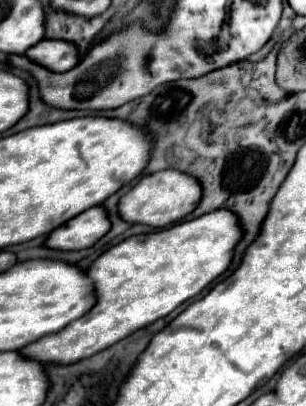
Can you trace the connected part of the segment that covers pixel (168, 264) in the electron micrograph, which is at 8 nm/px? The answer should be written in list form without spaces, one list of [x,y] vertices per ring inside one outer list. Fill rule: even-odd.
[[[230,211],[206,213],[162,231],[124,239],[86,269],[90,279],[94,279],[94,291],[98,291],[98,303],[90,309],[90,315],[76,319],[58,335],[44,335],[38,343],[30,343],[18,353],[42,365],[70,365],[104,351],[130,333],[166,317],[186,299],[196,297],[230,267],[238,239],[242,239],[242,229],[238,227],[238,217]]]

